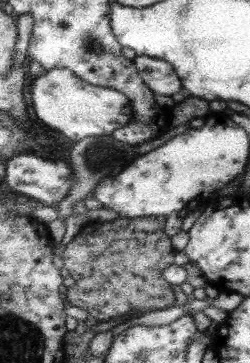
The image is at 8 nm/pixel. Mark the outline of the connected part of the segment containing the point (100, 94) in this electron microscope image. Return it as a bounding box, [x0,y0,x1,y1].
[31,67,135,142]

